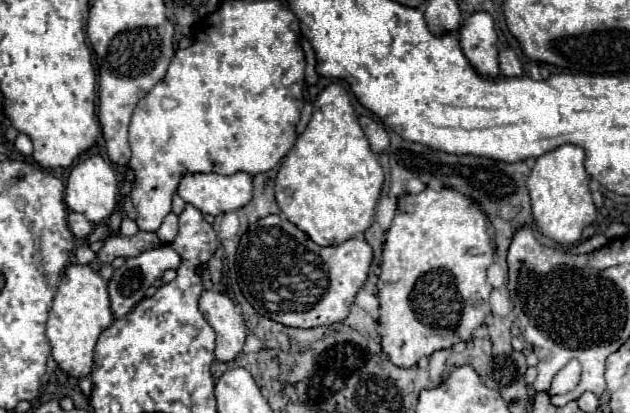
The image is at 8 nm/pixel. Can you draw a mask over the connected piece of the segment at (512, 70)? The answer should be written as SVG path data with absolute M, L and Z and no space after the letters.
M511 49L499 51L499 67L501 67L501 75L505 77L523 77L523 65L519 63L517 55Z

